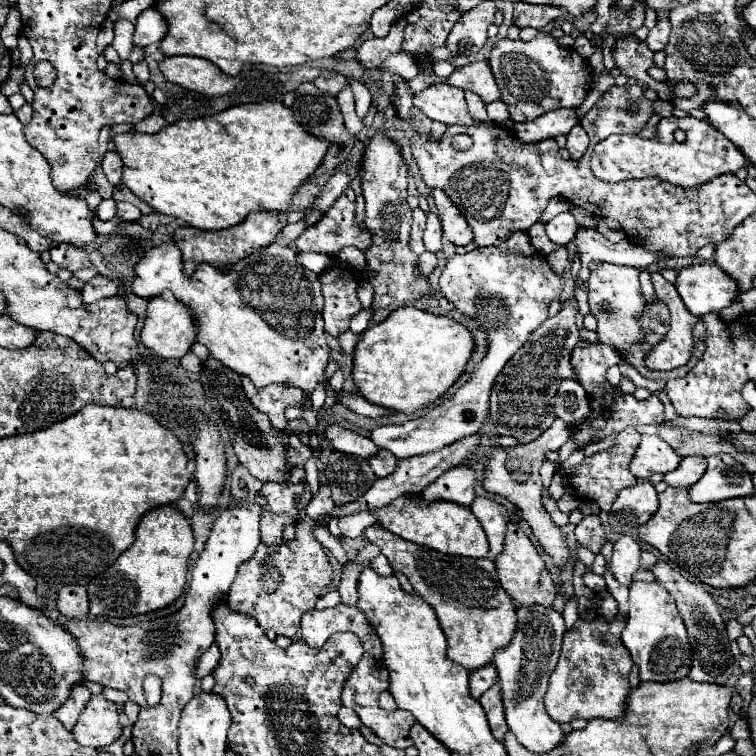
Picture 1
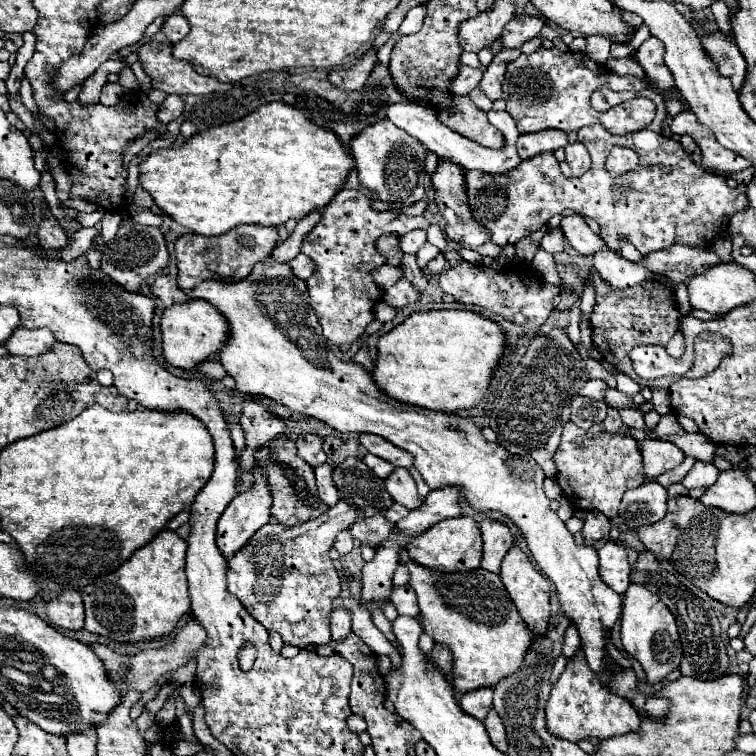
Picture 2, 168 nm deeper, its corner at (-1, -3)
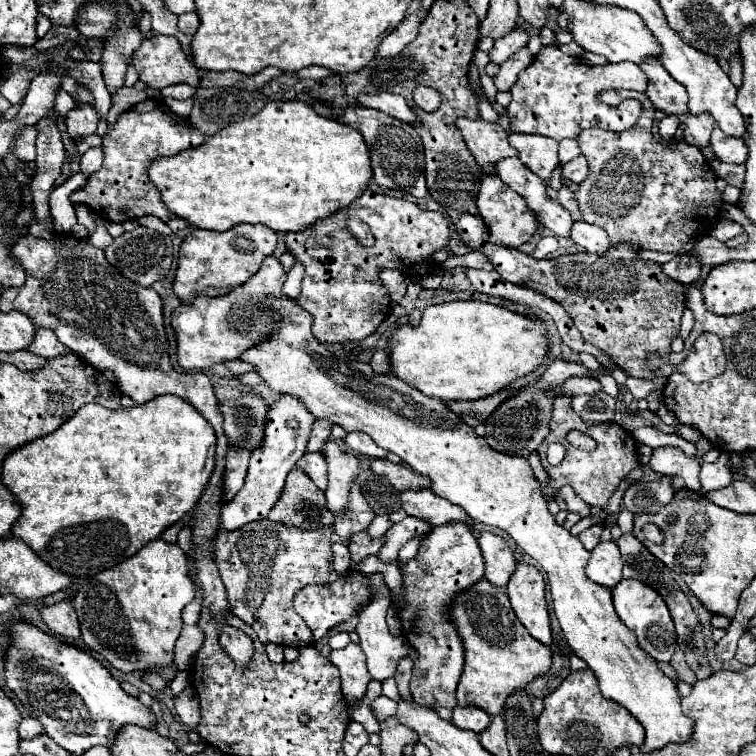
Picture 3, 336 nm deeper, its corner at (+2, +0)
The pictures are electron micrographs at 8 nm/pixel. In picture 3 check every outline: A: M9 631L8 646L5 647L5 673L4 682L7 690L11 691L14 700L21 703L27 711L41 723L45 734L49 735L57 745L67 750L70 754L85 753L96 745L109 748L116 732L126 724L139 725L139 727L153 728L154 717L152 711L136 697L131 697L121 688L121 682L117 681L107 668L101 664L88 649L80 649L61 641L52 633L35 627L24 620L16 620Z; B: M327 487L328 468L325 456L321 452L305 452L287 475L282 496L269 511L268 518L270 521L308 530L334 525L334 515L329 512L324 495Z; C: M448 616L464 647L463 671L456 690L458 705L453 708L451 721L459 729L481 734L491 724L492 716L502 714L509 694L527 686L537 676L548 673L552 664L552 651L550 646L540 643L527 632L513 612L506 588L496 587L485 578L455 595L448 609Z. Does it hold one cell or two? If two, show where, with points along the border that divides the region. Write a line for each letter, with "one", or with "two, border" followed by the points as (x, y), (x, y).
A: one
B: two, border (295, 467), (300, 468), (323, 492)
C: two, border (458, 704), (475, 704), (483, 708), (491, 716)

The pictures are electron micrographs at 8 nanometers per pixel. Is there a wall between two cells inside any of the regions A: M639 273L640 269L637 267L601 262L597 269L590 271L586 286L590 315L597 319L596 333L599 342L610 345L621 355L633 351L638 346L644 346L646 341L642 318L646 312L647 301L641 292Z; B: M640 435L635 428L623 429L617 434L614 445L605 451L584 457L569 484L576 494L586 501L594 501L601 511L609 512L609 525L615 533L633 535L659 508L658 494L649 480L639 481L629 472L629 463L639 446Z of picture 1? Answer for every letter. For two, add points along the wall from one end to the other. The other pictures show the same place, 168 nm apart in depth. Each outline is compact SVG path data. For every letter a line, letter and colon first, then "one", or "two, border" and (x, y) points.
A: one
B: two, border (638, 481), (624, 488), (615, 497), (608, 511)

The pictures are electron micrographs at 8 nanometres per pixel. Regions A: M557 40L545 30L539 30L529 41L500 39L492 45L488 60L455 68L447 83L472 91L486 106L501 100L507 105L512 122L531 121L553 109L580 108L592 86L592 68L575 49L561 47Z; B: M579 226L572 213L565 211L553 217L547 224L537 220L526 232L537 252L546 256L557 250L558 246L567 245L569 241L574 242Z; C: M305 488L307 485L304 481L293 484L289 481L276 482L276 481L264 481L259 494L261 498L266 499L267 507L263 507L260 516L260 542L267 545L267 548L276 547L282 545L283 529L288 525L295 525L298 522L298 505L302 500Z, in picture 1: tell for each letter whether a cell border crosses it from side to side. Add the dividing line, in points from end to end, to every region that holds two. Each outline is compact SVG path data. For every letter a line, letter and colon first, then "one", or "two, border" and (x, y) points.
A: two, border (488, 60), (488, 67), (499, 89), (501, 99)
B: two, border (545, 223), (544, 229), (547, 236), (557, 246)
C: one

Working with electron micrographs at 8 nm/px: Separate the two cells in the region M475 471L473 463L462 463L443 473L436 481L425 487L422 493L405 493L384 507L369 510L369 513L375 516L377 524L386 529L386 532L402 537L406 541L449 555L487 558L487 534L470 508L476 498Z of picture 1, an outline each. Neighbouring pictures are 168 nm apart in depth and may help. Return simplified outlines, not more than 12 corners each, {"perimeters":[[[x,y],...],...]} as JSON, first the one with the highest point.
{"perimeters":[[[475,465],[449,469],[423,489],[426,501],[470,507],[476,498]],[[405,493],[369,510],[386,532],[437,552],[487,558],[470,507]]]}

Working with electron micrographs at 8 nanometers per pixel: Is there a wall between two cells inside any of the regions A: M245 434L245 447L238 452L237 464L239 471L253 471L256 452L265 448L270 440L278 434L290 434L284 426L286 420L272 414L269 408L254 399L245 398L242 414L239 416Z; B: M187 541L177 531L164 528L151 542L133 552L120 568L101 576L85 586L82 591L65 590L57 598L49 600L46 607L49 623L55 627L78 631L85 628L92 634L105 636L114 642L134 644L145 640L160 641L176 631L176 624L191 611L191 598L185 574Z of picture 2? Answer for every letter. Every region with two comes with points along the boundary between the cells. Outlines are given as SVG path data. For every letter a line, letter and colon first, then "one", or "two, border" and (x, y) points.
A: one
B: two, border (81, 591), (84, 609), (84, 627)

